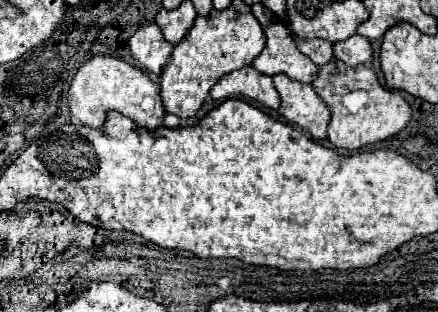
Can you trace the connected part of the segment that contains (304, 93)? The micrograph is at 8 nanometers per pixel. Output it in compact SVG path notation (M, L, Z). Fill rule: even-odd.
M282 73L274 75L274 85L282 101L278 113L288 123L306 129L312 137L324 139L330 121L330 111L326 103L320 101L320 97L316 97L312 85L290 79Z

